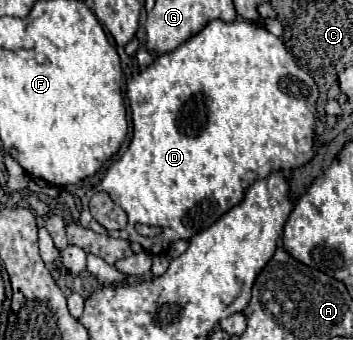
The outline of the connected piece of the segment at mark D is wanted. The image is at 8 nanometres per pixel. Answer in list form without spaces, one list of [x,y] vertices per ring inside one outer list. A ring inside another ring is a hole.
[[[210,21],[176,51],[156,57],[152,65],[128,83],[126,95],[130,99],[134,125],[132,143],[118,161],[112,161],[104,179],[82,199],[80,225],[126,241],[138,241],[152,255],[166,253],[174,241],[190,239],[208,229],[242,201],[254,181],[266,179],[272,171],[302,167],[314,155],[318,87],[314,79],[296,65],[284,43],[252,21]],[[99,191],[108,191],[112,201],[126,211],[128,225],[122,231],[106,231],[90,215],[88,202]],[[136,223],[160,225],[160,243],[150,237],[140,237],[134,229]]]

